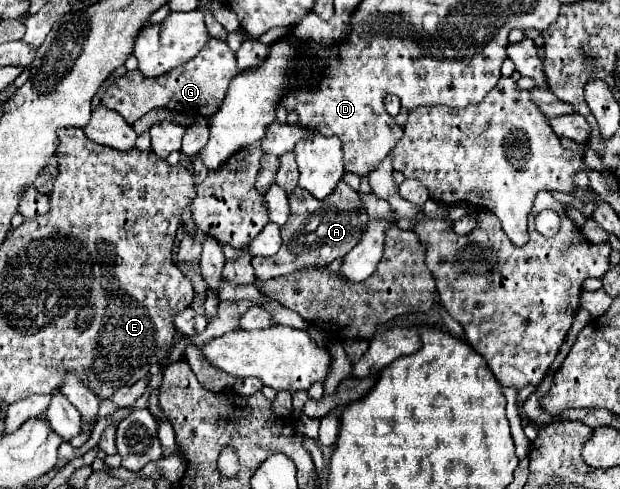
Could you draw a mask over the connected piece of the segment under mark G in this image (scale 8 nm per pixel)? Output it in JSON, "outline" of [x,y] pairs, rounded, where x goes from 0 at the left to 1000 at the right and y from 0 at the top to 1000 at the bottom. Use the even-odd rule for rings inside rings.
{"outline":[[[339,76],[329,100],[323,100],[316,117],[310,117],[303,129],[265,153],[235,162],[223,141],[200,149],[174,178],[161,215],[190,227],[210,256],[245,223],[274,223],[284,231],[297,231],[303,239],[316,239],[319,231],[326,231],[326,239],[339,239],[342,231],[352,227],[365,194],[368,170],[381,149],[384,149],[384,133],[377,104],[368,96],[365,84]]]}

